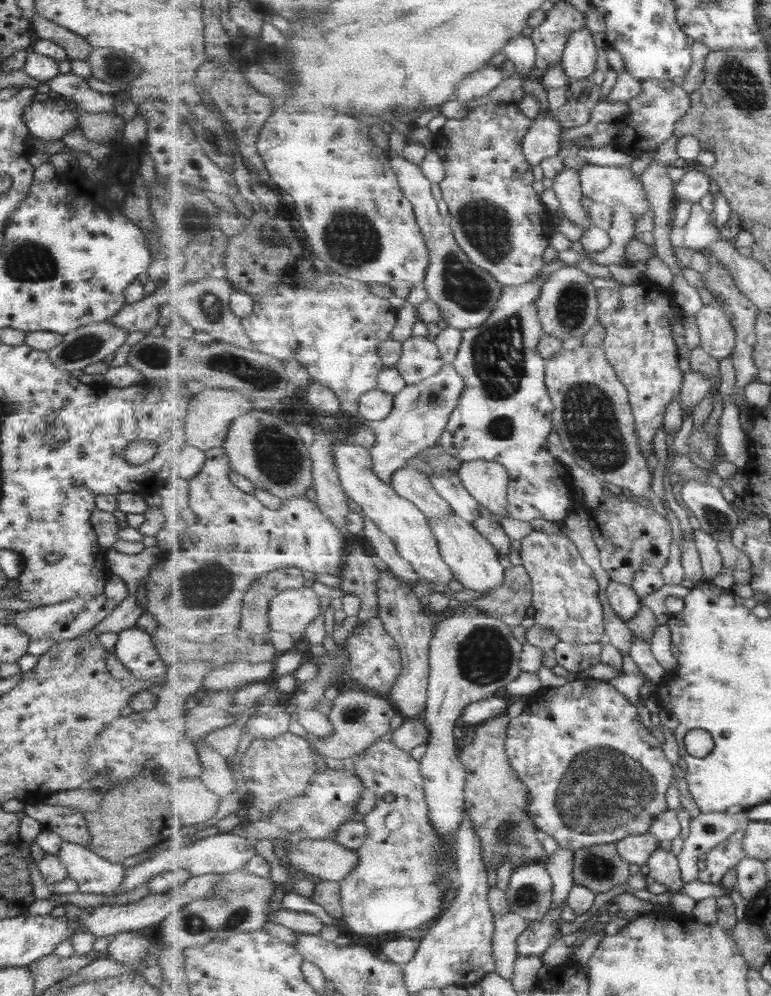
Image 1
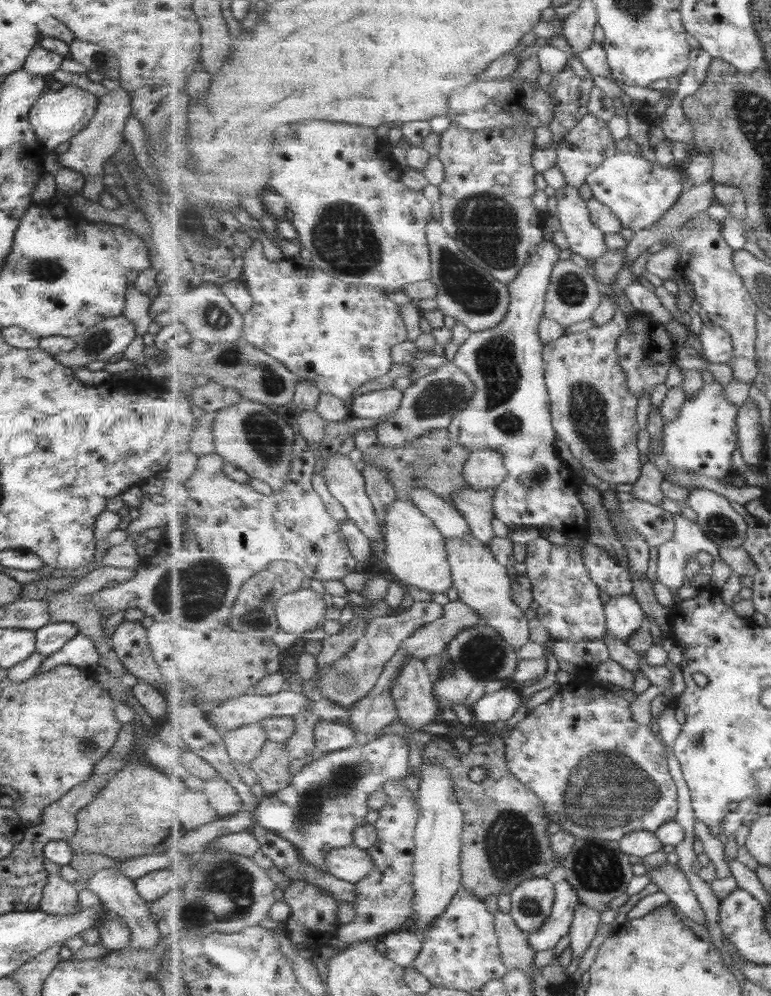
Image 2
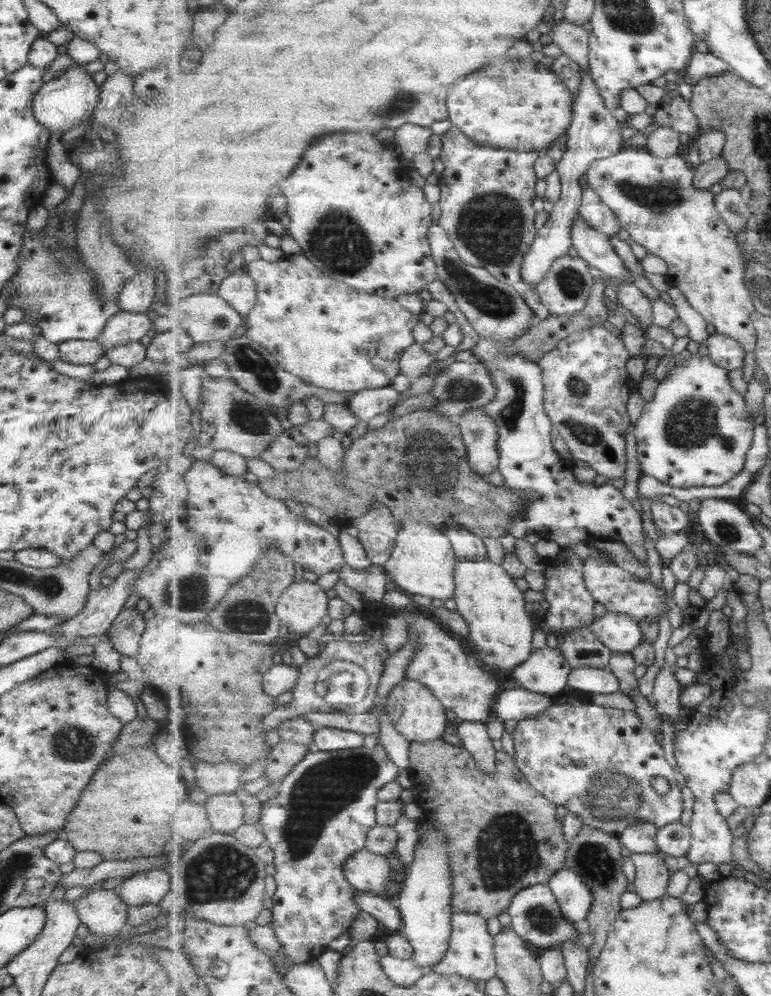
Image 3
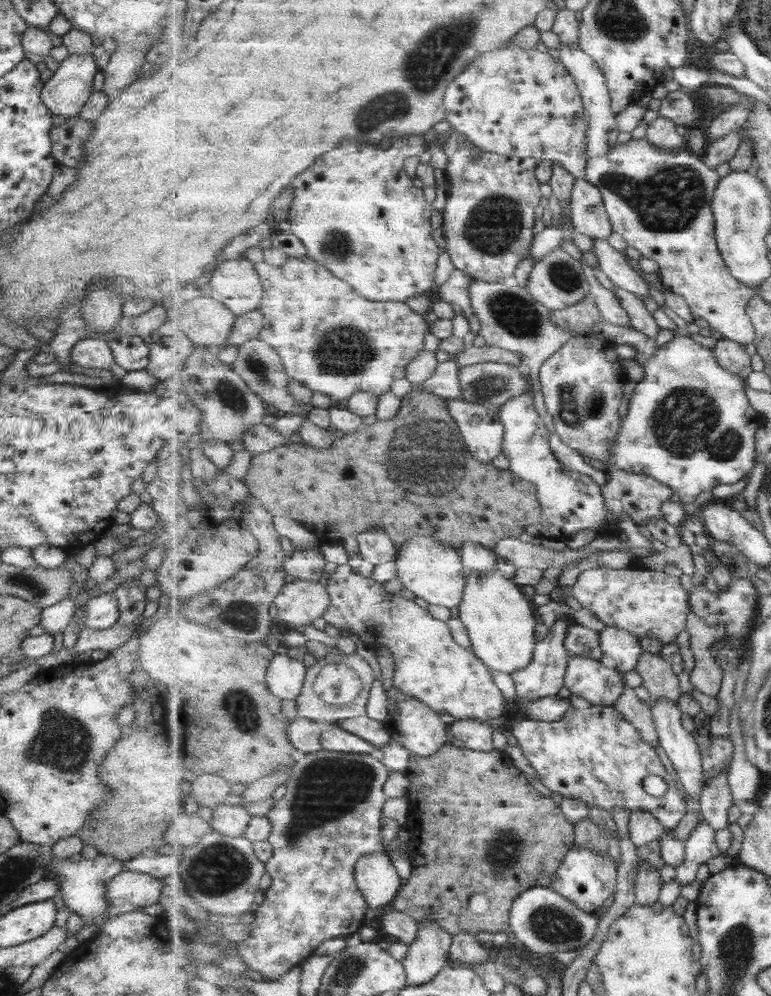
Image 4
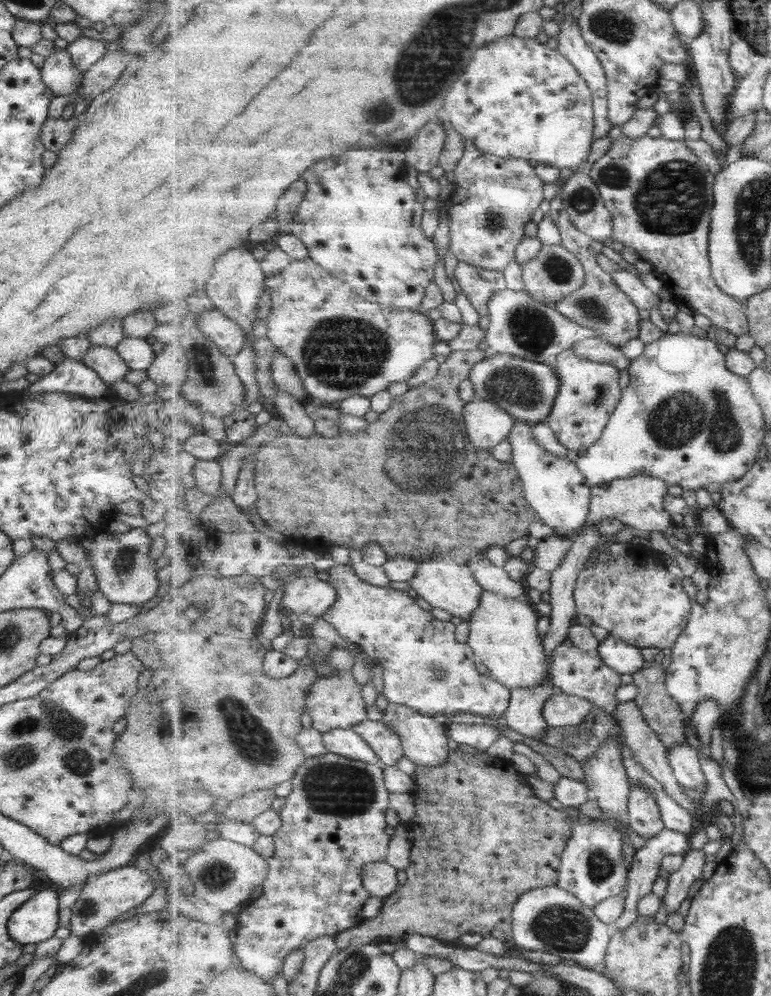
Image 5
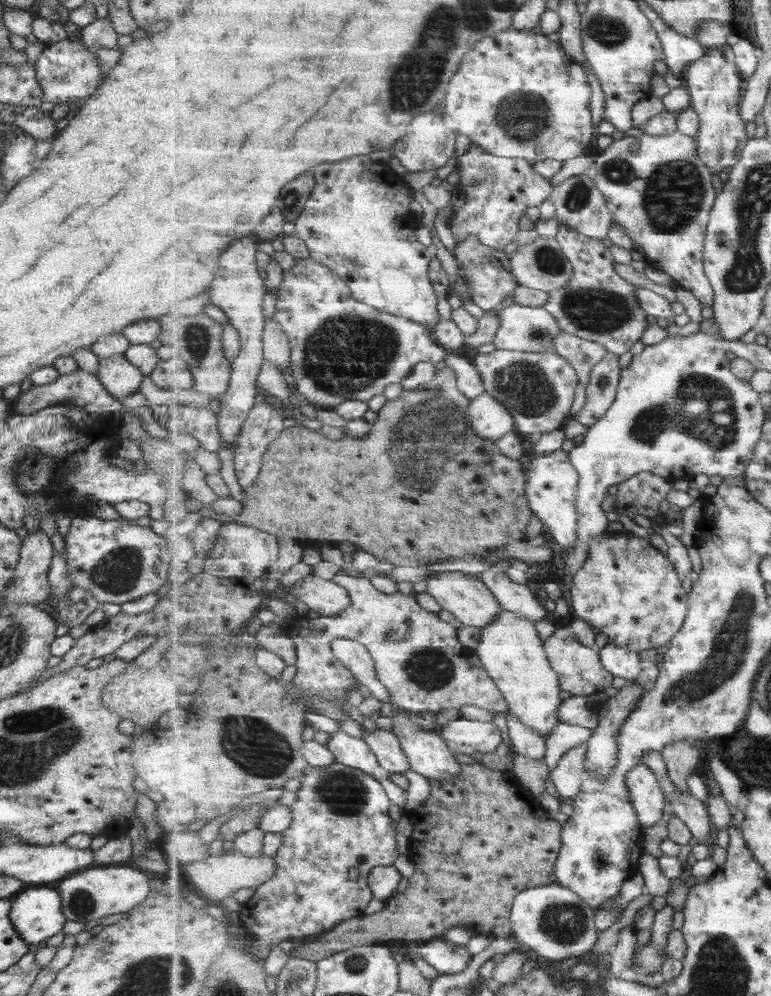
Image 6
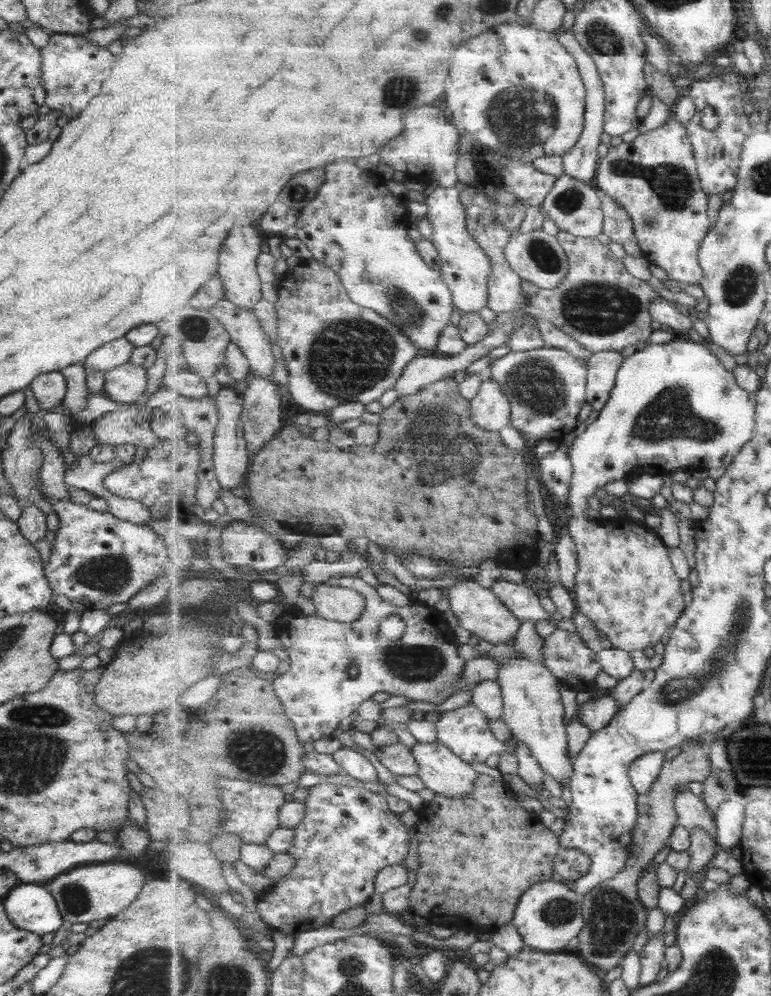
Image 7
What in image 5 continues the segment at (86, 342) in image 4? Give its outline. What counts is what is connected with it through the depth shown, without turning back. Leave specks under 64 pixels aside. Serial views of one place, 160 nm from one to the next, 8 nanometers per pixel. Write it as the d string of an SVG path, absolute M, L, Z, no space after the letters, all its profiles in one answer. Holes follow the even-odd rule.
M89 346L81 363L93 370L107 386L115 380L121 380L129 372L114 348L107 346Z

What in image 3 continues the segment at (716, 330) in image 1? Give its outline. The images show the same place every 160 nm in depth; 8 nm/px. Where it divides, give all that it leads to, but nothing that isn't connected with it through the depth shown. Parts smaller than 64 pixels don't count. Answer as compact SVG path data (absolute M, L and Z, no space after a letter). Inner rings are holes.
M715 331L708 336L706 345L709 352L708 356L717 366L724 367L727 371L743 368L746 351L737 340Z

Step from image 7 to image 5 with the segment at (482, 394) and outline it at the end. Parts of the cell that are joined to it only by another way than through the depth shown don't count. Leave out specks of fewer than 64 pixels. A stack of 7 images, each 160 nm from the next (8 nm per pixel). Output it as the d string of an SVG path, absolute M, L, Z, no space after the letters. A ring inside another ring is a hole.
M489 400L469 402L465 406L464 419L473 446L490 451L508 440L516 423L512 414Z

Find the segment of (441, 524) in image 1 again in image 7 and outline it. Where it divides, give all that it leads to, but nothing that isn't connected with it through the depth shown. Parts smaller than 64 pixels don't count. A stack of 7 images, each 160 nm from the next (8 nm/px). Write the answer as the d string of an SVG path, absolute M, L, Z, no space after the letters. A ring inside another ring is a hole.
M514 642L494 645L492 651L487 654L481 653L468 643L459 645L459 656L466 662L485 655L500 660L496 681L501 685L504 698L502 719L515 738L530 746L531 752L537 757L546 774L558 780L563 788L569 787L574 771L574 761L568 749L568 725L563 722L565 710L563 710L561 692L559 692L560 681L544 664L516 655Z

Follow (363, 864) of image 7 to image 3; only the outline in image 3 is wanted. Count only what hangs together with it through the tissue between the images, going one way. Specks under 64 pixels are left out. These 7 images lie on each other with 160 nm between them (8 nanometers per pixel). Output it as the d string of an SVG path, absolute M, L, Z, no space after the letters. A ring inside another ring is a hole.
M379 743L374 746L374 749L359 747L356 749L334 751L314 750L312 753L307 753L305 758L299 762L299 764L296 764L293 770L279 782L278 795L262 804L262 811L260 812L260 820L258 823L267 838L268 845L273 850L275 856L273 864L276 868L276 873L273 876L276 883L276 890L272 897L274 919L269 925L271 925L271 928L276 932L278 936L277 940L279 940L279 948L281 948L281 955L277 955L277 957L271 955L270 957L278 966L278 971L282 976L287 974L288 968L291 965L318 960L328 950L329 944L333 940L336 940L336 938L351 930L352 922L356 920L362 911L356 903L357 890L345 877L344 862L347 861L349 857L352 857L354 853L367 848L369 840L368 832L373 829L373 826L378 824L376 808L380 799L377 793L379 793L385 785L393 784L397 776L399 776L399 767L389 758L385 747Z

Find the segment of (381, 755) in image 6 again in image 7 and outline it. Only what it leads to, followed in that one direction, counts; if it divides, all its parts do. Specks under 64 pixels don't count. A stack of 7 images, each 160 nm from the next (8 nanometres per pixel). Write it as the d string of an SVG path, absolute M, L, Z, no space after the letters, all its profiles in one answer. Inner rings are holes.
M399 742L376 746L374 753L383 763L383 766L386 766L397 776L417 775L420 772L419 762L417 762L413 751Z

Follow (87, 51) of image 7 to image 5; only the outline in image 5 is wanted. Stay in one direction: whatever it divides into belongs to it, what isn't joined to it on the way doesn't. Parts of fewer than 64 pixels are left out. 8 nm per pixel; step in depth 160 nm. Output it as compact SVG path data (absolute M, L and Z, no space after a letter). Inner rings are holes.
M53 47L53 51L45 57L40 68L43 84L51 90L54 96L70 94L81 84L83 73L78 72L70 61L68 52Z

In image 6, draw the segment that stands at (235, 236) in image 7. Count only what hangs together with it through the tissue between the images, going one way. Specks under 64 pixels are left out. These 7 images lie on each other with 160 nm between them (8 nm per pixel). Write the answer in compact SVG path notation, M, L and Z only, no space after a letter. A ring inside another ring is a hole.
M245 237L233 241L233 244L224 252L220 258L220 270L216 279L212 282L209 291L213 304L224 310L231 318L231 325L235 327L240 335L242 343L239 358L232 363L232 380L229 391L221 402L214 406L218 413L218 427L225 441L234 451L236 450L236 438L241 432L241 427L247 420L249 413L256 406L255 398L261 391L259 389L258 377L261 373L261 365L264 362L264 328L265 314L263 314L263 298L265 298L265 279L261 278L257 258L257 243L253 237Z

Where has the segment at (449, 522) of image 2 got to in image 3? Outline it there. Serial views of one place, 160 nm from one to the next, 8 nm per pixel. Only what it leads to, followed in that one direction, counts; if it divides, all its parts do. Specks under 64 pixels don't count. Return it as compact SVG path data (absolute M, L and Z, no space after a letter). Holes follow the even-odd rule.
M457 523L445 524L445 527L444 533L448 535L459 559L480 561L488 556L486 544L480 536Z

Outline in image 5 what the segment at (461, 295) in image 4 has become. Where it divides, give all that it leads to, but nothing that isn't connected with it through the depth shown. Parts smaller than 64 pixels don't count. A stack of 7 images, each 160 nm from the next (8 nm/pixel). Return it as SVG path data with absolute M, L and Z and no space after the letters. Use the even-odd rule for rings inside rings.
M459 261L454 268L454 278L483 318L489 314L488 302L493 294L507 288L503 271L485 270L469 262Z

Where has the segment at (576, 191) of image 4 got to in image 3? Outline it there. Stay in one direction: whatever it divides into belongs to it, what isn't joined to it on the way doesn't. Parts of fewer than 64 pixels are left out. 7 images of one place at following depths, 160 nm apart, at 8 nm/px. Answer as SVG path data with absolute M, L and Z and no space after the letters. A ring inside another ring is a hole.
M590 186L584 190L580 215L589 226L610 237L622 229L619 217Z

